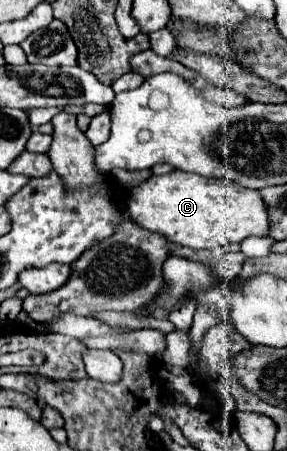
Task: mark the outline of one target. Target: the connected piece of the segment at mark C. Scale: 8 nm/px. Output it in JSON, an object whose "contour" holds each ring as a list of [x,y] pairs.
{"contour":[[[178,169],[166,175],[150,175],[140,185],[128,189],[128,213],[140,227],[164,235],[166,239],[172,239],[172,243],[180,243],[192,249],[216,249],[228,243],[240,243],[250,235],[260,235],[260,237],[268,235],[268,215],[258,191],[240,187],[238,183],[226,179],[202,177]]]}

